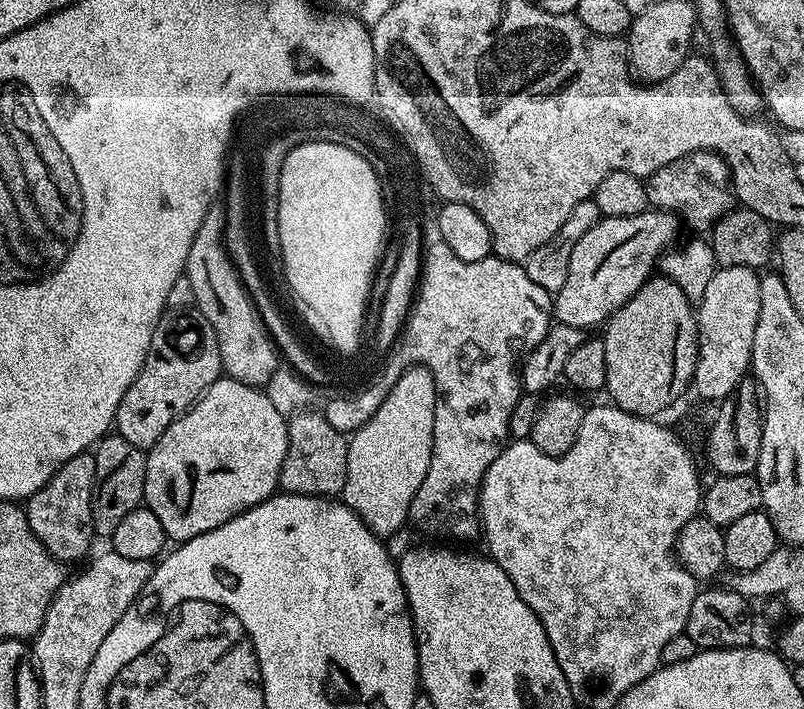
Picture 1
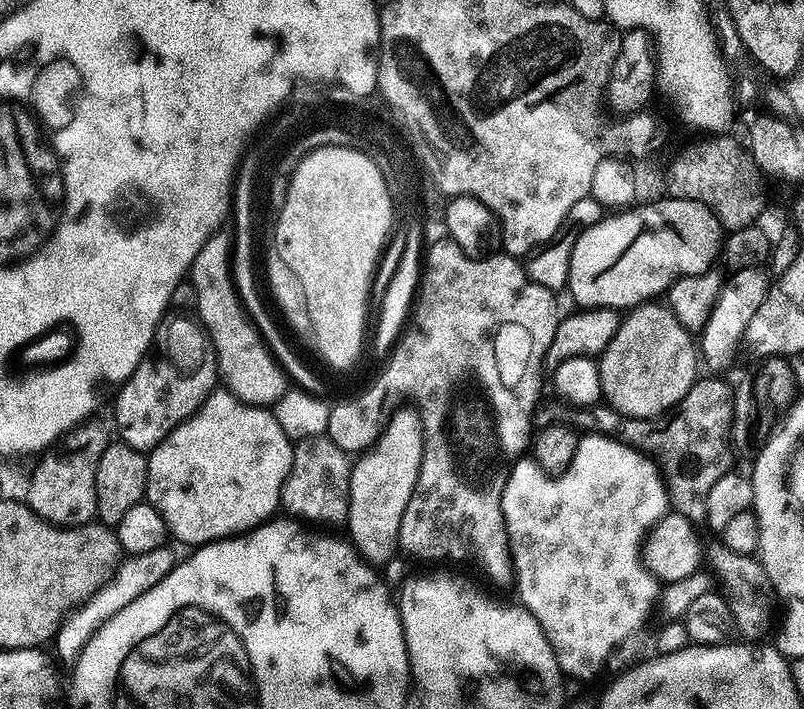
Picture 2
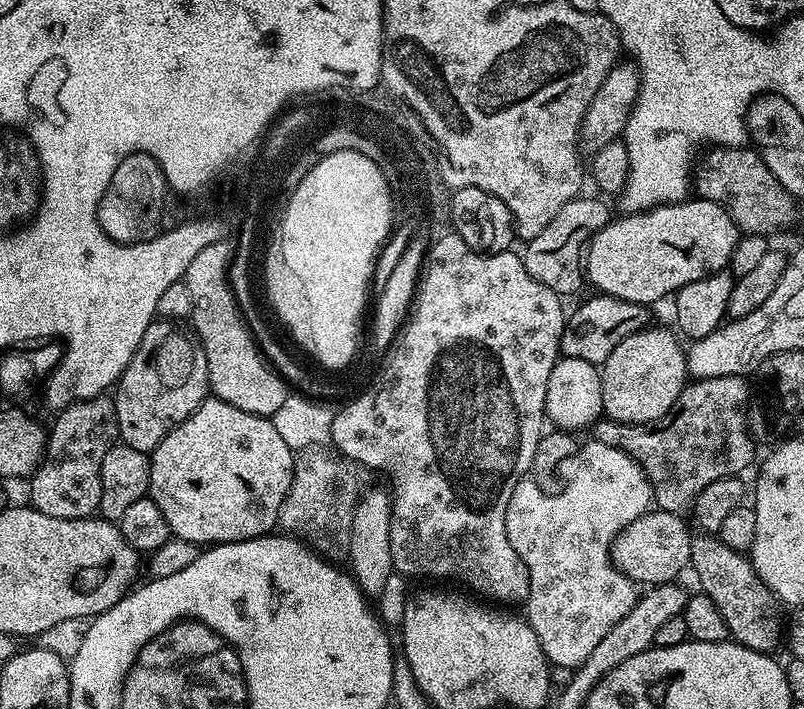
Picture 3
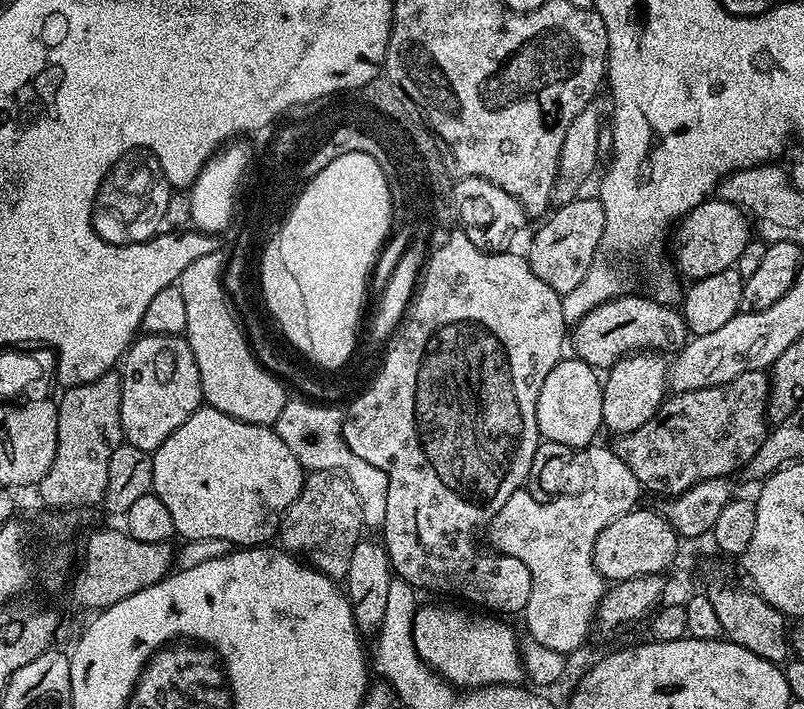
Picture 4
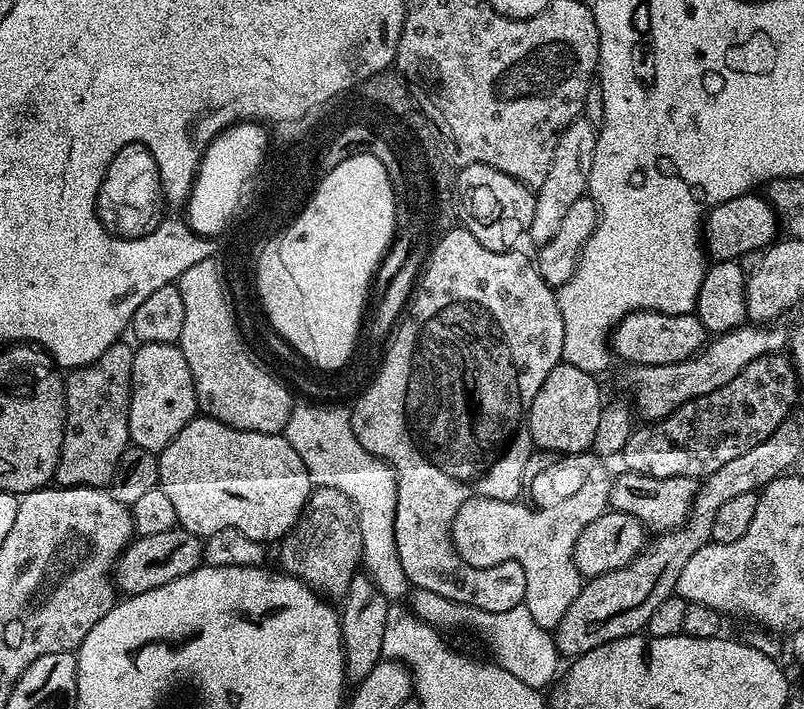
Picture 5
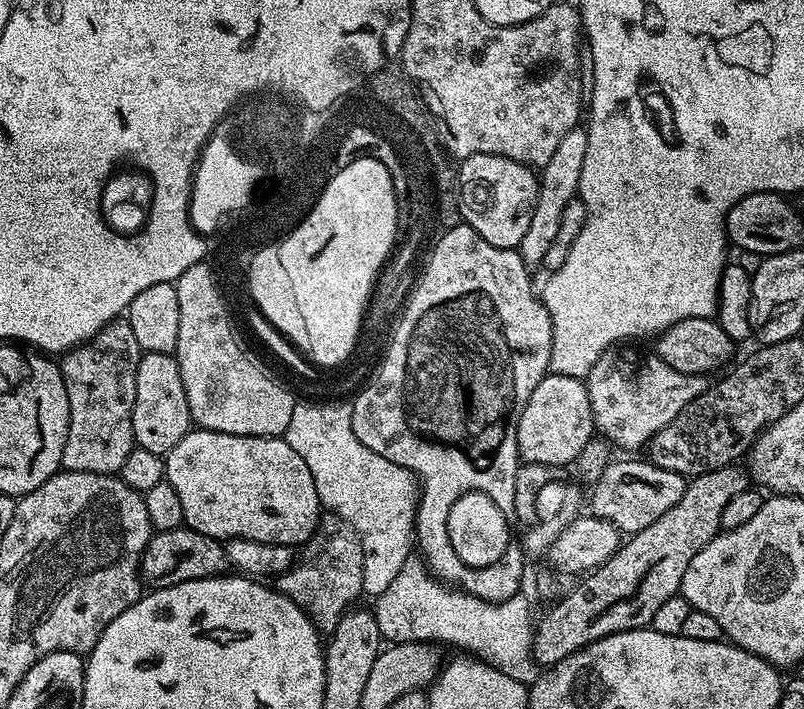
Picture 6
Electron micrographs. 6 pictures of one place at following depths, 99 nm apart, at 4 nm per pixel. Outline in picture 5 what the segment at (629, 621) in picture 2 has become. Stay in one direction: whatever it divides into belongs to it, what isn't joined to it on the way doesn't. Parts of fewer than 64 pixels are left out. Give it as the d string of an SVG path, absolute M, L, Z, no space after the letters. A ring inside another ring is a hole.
M598 474L588 483L588 488L580 492L580 496L556 508L556 512L534 510L528 507L527 503L516 500L491 500L485 496L478 496L474 500L466 501L458 510L452 523L452 541L460 557L471 568L495 566L503 564L505 560L518 562L522 570L526 570L528 581L534 582L534 594L525 596L523 604L529 608L530 615L538 626L547 630L555 630L562 622L566 610L570 610L574 598L578 598L582 587L582 577L574 559L578 534L582 534L582 530L586 530L586 526L594 522L594 518L609 511L608 495L611 489L612 480L605 474Z

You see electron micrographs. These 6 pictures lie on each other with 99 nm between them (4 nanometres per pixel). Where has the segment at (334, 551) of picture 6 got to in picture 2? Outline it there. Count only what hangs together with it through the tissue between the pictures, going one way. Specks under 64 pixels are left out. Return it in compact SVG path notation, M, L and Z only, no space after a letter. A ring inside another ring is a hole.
M326 434L306 436L295 441L290 474L286 474L286 482L280 495L283 511L286 510L288 512L285 513L291 517L301 518L306 522L318 520L322 526L343 525L348 519L352 466L349 453L340 449Z

